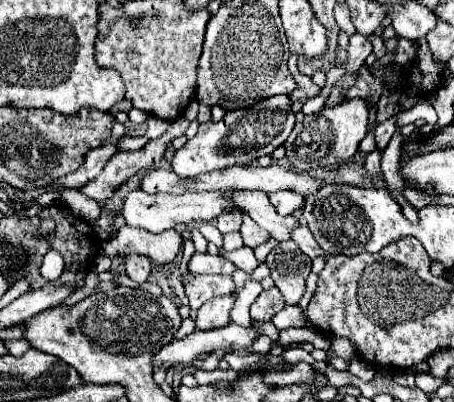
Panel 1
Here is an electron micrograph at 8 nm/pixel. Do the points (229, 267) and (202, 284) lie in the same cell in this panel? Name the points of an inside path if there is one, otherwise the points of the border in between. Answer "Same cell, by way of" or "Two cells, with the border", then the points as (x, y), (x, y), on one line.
Two cells, with the border (187, 270), (190, 270), (192, 273), (200, 275), (232, 274)

